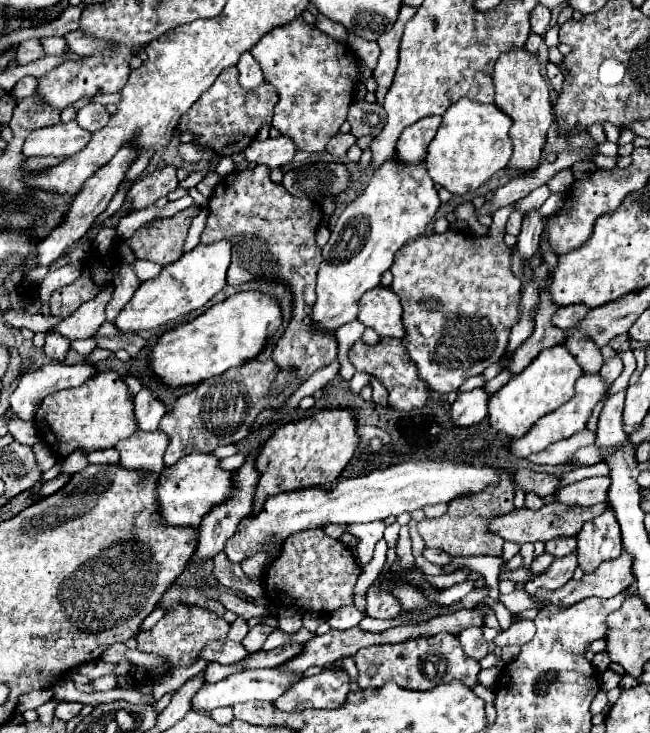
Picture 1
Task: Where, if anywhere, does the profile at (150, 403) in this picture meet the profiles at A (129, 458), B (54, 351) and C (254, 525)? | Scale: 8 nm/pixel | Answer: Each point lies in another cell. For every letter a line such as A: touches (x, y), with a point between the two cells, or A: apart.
A: touches (148, 431)
B: apart
C: apart

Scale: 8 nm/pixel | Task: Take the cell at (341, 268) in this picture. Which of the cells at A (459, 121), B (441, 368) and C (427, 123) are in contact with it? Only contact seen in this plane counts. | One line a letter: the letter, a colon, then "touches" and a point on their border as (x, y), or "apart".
A: touches (428, 173)
B: touches (401, 248)
C: touches (407, 165)

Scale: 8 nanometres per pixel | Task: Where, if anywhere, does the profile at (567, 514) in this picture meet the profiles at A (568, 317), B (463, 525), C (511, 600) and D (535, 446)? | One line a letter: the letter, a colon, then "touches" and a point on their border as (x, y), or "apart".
A: apart
B: touches (497, 516)
C: apart
D: apart

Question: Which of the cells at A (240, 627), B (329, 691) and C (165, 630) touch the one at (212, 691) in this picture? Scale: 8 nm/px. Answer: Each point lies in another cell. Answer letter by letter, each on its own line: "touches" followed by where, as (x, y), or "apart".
A: apart
B: touches (287, 688)
C: apart

